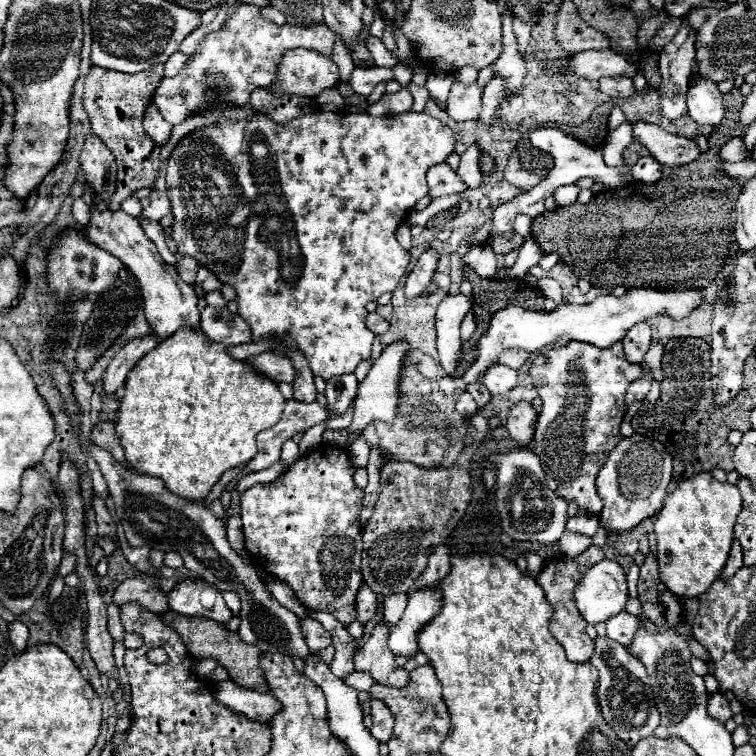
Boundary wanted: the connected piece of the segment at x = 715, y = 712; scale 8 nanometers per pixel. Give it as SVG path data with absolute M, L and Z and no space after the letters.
M713 693L713 695L709 695L709 705L707 705L707 711L709 711L709 715L713 715L715 719L719 719L719 721L727 721L729 717L733 717L733 713L731 713L731 709L729 709L729 703L727 703L727 699L723 697L723 693Z

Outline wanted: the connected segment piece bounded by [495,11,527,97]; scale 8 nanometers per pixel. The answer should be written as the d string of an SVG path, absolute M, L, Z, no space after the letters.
M503 11L503 53L495 63L497 75L501 75L511 89L509 97L515 93L515 87L519 87L519 83L523 81L525 71L527 71L525 61L517 51L517 37L513 33L511 23L513 23L513 17L509 17L509 13Z

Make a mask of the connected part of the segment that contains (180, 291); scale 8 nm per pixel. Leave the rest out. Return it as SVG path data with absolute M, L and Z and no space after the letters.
M109 209L103 213L91 211L91 223L87 227L87 237L97 247L121 259L123 265L129 267L129 271L135 275L141 295L143 295L145 317L161 341L173 335L179 327L187 327L187 325L199 327L199 309L197 309L195 289L181 281L173 265L163 263L161 255L157 253L157 247L147 239L137 219L133 219L125 211L117 211L117 213L111 213Z

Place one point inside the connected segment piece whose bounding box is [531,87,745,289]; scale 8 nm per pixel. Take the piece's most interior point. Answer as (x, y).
(678, 232)

